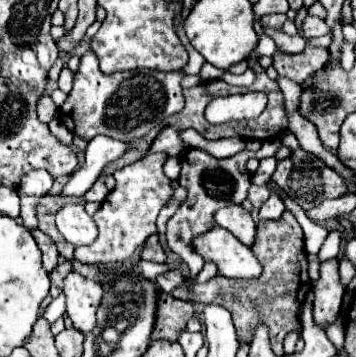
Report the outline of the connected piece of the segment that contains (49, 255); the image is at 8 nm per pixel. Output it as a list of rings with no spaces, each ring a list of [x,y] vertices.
[[[33,229],[31,233],[33,233],[33,237],[35,237],[35,241],[37,241],[37,245],[39,245],[41,253],[43,253],[43,267],[47,271],[53,271],[55,265],[57,265],[57,257],[59,257],[55,243],[51,241],[51,237],[47,233],[43,233],[39,229]]]

